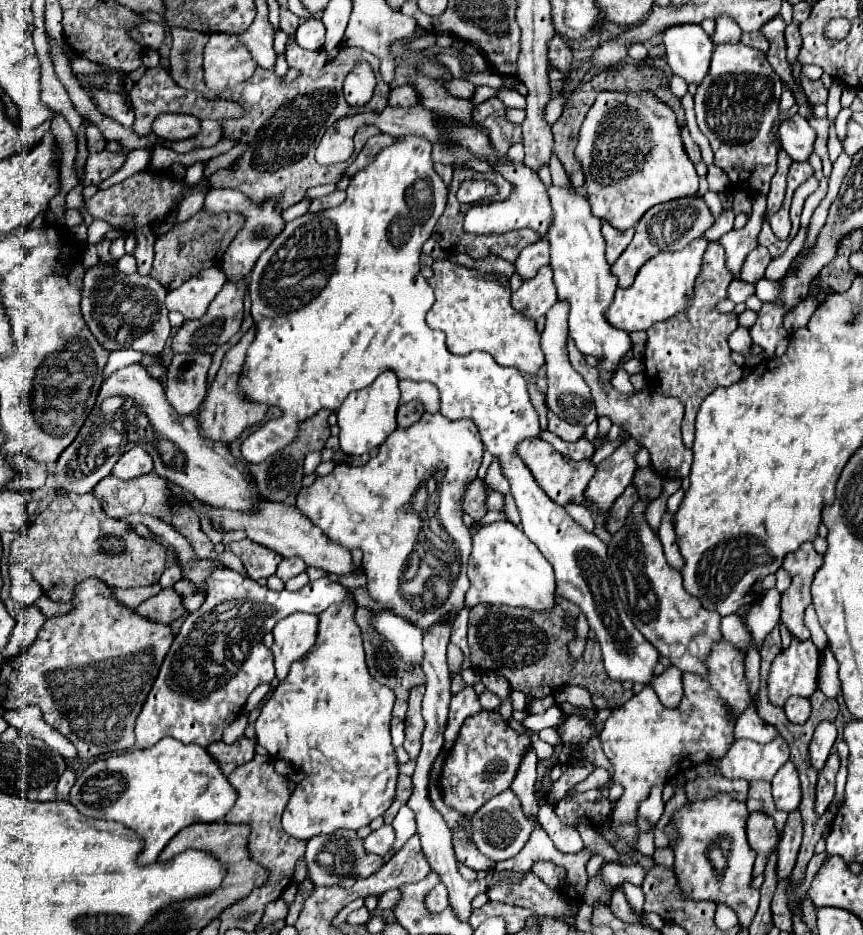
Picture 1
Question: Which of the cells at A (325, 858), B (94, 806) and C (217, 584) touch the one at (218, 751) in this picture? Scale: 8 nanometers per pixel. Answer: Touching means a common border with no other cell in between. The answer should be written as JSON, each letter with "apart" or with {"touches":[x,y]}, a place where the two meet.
{"A":"apart","B":{"touches":[215,762]},"C":{"touches":[213,742]}}

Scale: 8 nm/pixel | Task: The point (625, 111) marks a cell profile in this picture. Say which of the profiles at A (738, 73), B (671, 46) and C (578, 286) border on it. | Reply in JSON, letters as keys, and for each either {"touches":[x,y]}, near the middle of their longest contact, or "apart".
{"A":"apart","B":"apart","C":{"touches":[591,209]}}

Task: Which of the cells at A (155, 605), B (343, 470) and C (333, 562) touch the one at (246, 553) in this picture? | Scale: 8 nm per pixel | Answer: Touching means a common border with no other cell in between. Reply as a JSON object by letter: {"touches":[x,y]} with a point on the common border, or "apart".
{"A":"apart","B":"apart","C":{"touches":[266,547]}}

